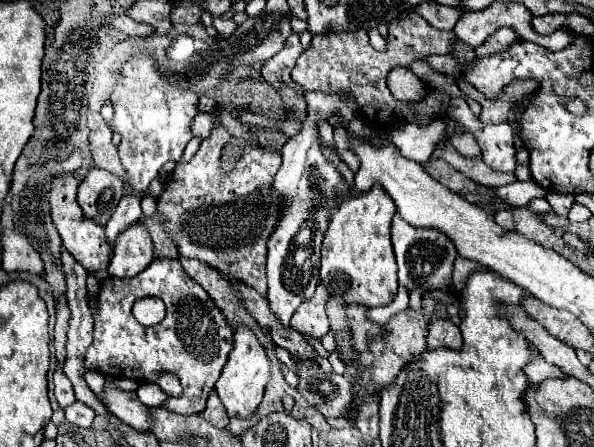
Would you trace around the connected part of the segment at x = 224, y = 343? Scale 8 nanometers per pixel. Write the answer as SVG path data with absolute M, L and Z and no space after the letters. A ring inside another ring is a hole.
M156 258L146 270L136 274L134 278L106 278L100 284L98 296L96 296L96 306L94 310L90 308L94 316L94 342L88 348L84 356L84 366L88 370L102 372L110 378L130 378L130 380L140 380L140 382L156 382L162 372L172 372L178 376L182 384L182 394L180 398L168 398L162 408L178 412L178 414L200 414L206 408L206 398L208 392L212 392L214 382L218 380L228 354L234 344L234 330L226 322L224 314L216 308L208 292L196 284L180 266L178 258ZM154 296L160 298L166 304L166 318L152 328L142 326L134 316L132 316L132 304L140 298Z

